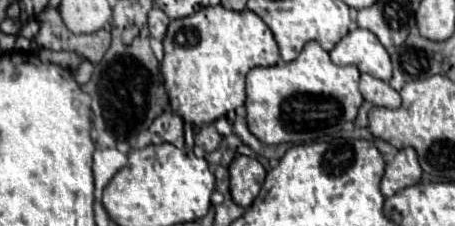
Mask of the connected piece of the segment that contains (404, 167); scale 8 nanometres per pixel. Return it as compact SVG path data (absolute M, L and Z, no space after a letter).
M403 148L395 154L393 162L385 166L385 174L381 178L383 196L393 196L397 190L403 190L421 180L421 166L417 160L417 152L413 148Z

